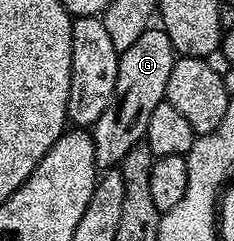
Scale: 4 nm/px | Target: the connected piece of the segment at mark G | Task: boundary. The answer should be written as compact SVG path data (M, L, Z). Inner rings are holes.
M149 26L148 30L130 45L130 49L120 52L118 61L118 85L114 85L114 97L90 129L94 141L96 166L101 172L119 168L126 153L145 142L144 134L150 125L154 109L165 102L166 81L170 81L170 69L174 69L178 56L170 37L159 26Z

